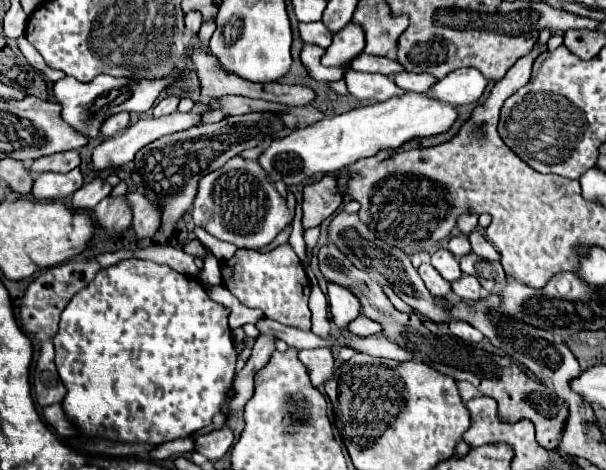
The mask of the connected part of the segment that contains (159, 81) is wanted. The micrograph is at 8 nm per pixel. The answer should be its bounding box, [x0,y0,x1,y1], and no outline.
[54,66,184,140]

